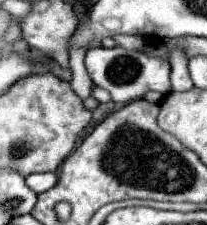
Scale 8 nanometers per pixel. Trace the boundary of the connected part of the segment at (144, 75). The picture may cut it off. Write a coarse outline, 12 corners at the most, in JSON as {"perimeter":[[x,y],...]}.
{"perimeter":[[91,47],[85,67],[113,103],[171,91],[171,65]]}

